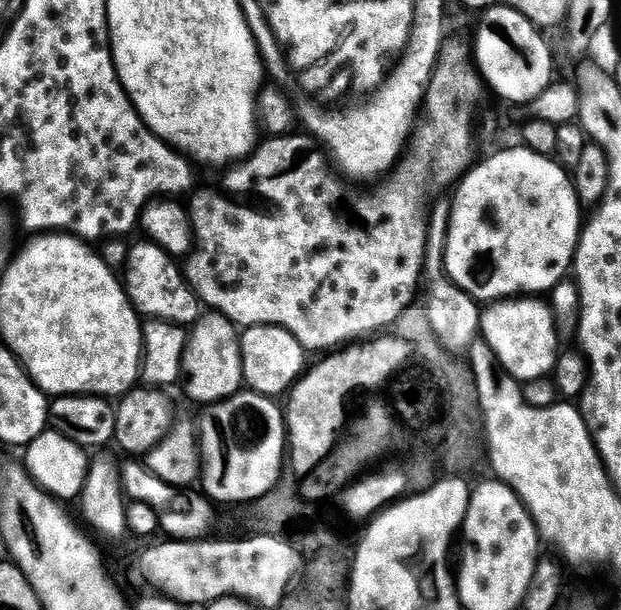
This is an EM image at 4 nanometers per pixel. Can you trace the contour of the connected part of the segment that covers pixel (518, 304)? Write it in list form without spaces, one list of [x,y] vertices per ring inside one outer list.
[[[511,298],[491,303],[487,308],[481,313],[480,336],[488,342],[504,370],[519,382],[549,377],[560,355],[557,326],[549,303],[542,298]]]

